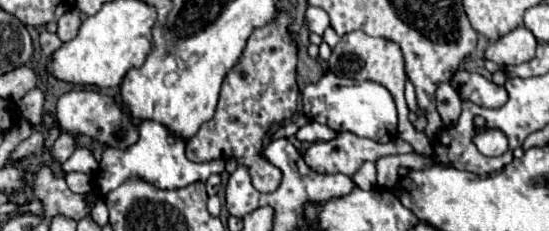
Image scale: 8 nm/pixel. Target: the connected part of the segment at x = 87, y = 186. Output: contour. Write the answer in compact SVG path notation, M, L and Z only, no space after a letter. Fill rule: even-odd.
M67 173L65 181L73 193L87 193L93 189L93 179L85 173Z

